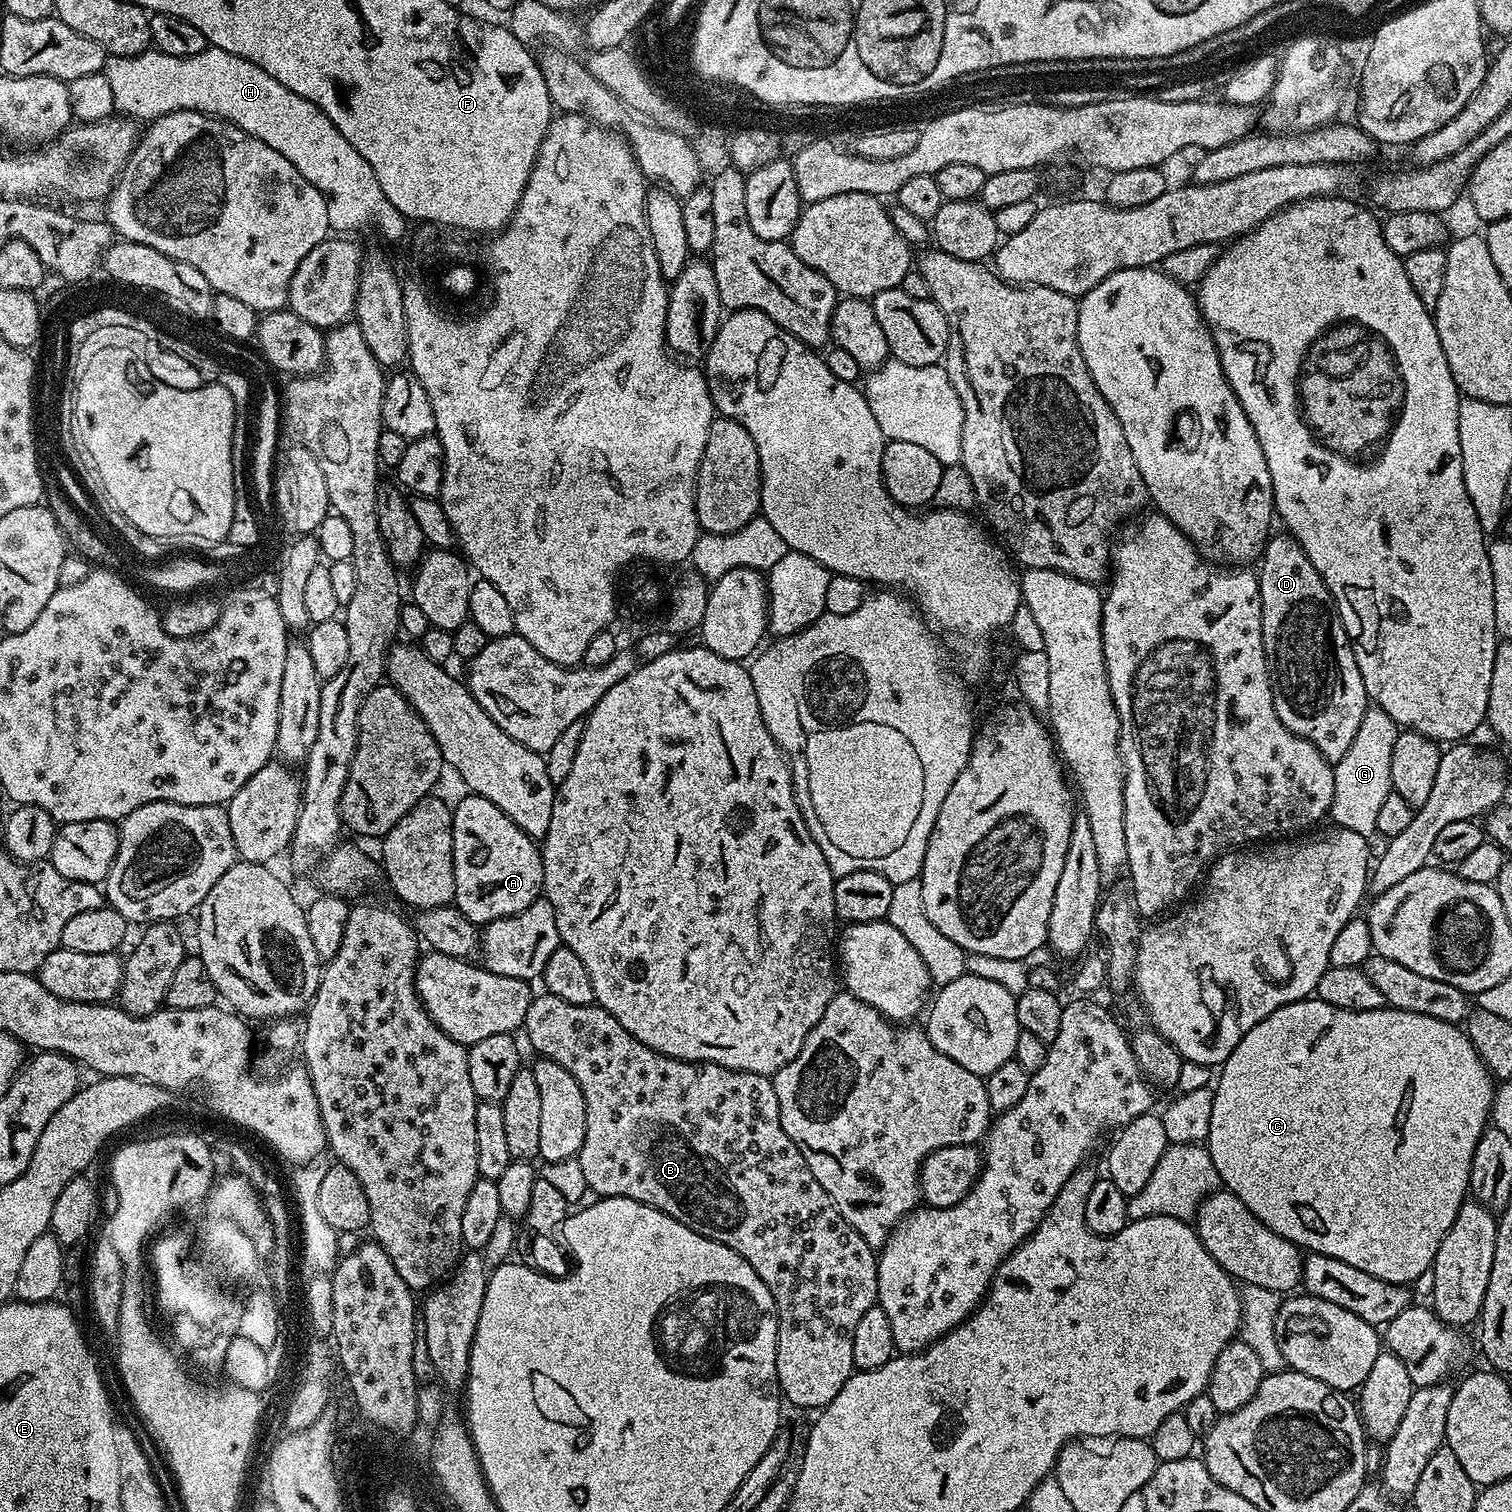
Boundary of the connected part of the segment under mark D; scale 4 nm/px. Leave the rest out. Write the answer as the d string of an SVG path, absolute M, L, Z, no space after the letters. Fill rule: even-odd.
M1287 531L1278 532L1269 535L1258 560L1262 642L1272 678L1274 710L1282 718L1282 726L1309 740L1330 762L1337 762L1354 742L1370 701L1326 582L1298 541Z

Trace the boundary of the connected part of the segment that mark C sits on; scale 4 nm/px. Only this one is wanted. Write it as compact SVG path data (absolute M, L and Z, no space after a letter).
M1315 998L1299 1000L1293 1004L1282 1006L1278 1010L1274 1010L1274 1014L1262 1018L1262 1022L1258 1022L1258 1026L1249 1030L1238 1042L1238 1046L1234 1046L1232 1053L1225 1058L1223 1064L1219 1065L1218 1072L1220 1072L1220 1077L1217 1078L1216 1084L1214 1083L1214 1110L1210 1114L1210 1134L1206 1141L1206 1147L1210 1158L1214 1158L1214 1170L1218 1170L1221 1185L1238 1198L1242 1198L1242 1202L1246 1202L1246 1210L1250 1210L1250 1214L1257 1216L1266 1226L1270 1226L1270 1230L1274 1230L1274 1234L1286 1238L1297 1248L1308 1252L1317 1252L1330 1258L1338 1258L1338 1262L1346 1262L1357 1270L1366 1270L1366 1274L1374 1274L1374 1278L1382 1278L1382 1282L1412 1286L1412 1283L1423 1272L1425 1275L1431 1269L1434 1258L1438 1254L1438 1246L1442 1246L1442 1238L1446 1238L1450 1226L1454 1226L1454 1218L1458 1218L1458 1210L1465 1204L1466 1197L1469 1195L1472 1159L1485 1128L1489 1127L1492 1114L1494 1078L1488 1073L1488 1068L1482 1062L1478 1050L1470 1042L1467 1031L1459 1023L1451 1024L1427 1014L1412 1013L1387 1006L1378 1010L1338 1010L1338 1006L1330 1006L1330 1002L1322 1002Z

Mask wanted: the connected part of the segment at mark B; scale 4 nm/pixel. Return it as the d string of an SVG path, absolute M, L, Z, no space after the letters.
M540 994L533 999L532 1004L526 1011L523 1035L528 1035L532 1048L537 1057L545 1060L558 1062L562 1070L570 1070L574 1078L580 1083L582 1098L586 1098L586 1138L582 1138L580 1155L578 1157L582 1166L582 1175L585 1176L589 1189L597 1197L625 1196L631 1200L637 1200L643 1204L654 1206L670 1218L690 1226L698 1234L710 1238L714 1242L722 1242L722 1246L730 1246L766 1282L766 1290L776 1303L776 1321L778 1322L778 1334L776 1335L776 1377L780 1383L780 1394L785 1401L788 1400L796 1408L816 1408L823 1410L846 1386L854 1371L854 1330L858 1326L862 1314L866 1310L877 1307L878 1298L878 1259L877 1253L868 1245L866 1238L858 1234L842 1218L842 1214L836 1208L836 1203L822 1190L818 1178L810 1174L810 1166L806 1166L806 1158L802 1158L802 1150L790 1142L790 1134L782 1130L782 1118L778 1110L778 1094L774 1094L774 1086L771 1079L762 1074L743 1072L741 1068L727 1068L724 1064L716 1064L713 1060L679 1060L673 1056L667 1056L661 1052L655 1052L650 1046L638 1042L634 1034L630 1034L605 1008L593 1002L590 1004L575 1004L574 1002L562 1002L562 998Z

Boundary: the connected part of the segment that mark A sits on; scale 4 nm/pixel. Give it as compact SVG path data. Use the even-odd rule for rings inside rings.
M464 794L452 808L454 906L471 924L483 926L526 910L544 891L544 858L537 841L526 835L494 802Z

